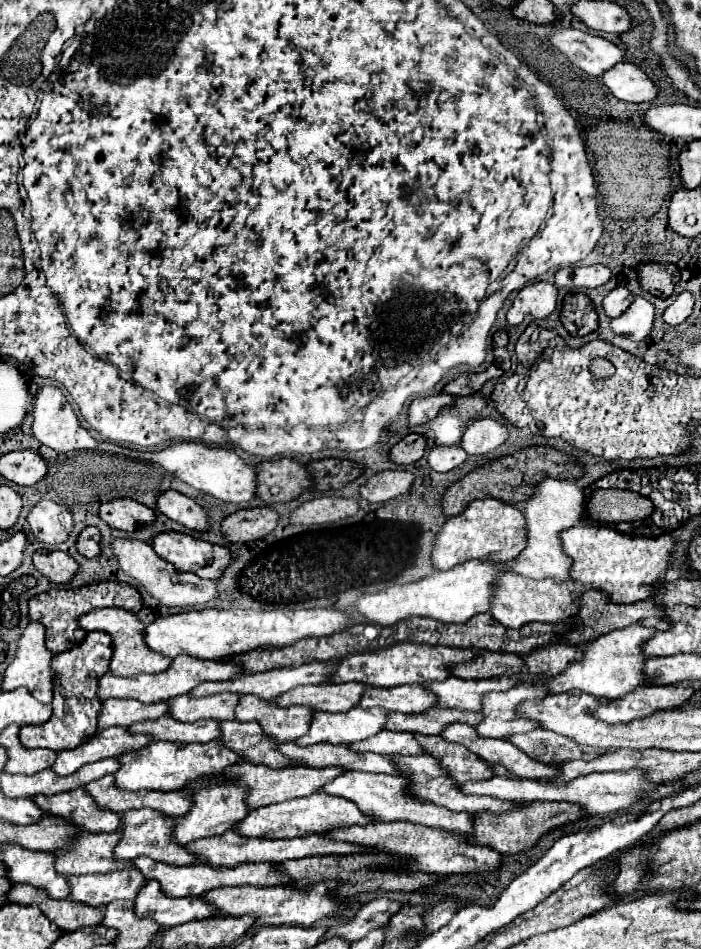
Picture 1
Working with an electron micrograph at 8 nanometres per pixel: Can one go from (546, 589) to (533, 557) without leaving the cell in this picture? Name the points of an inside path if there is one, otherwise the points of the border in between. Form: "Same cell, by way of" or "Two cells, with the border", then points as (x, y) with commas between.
Two cells, with the border (510, 571), (517, 573), (522, 577), (527, 577), (530, 579), (553, 579), (556, 583), (570, 585)

